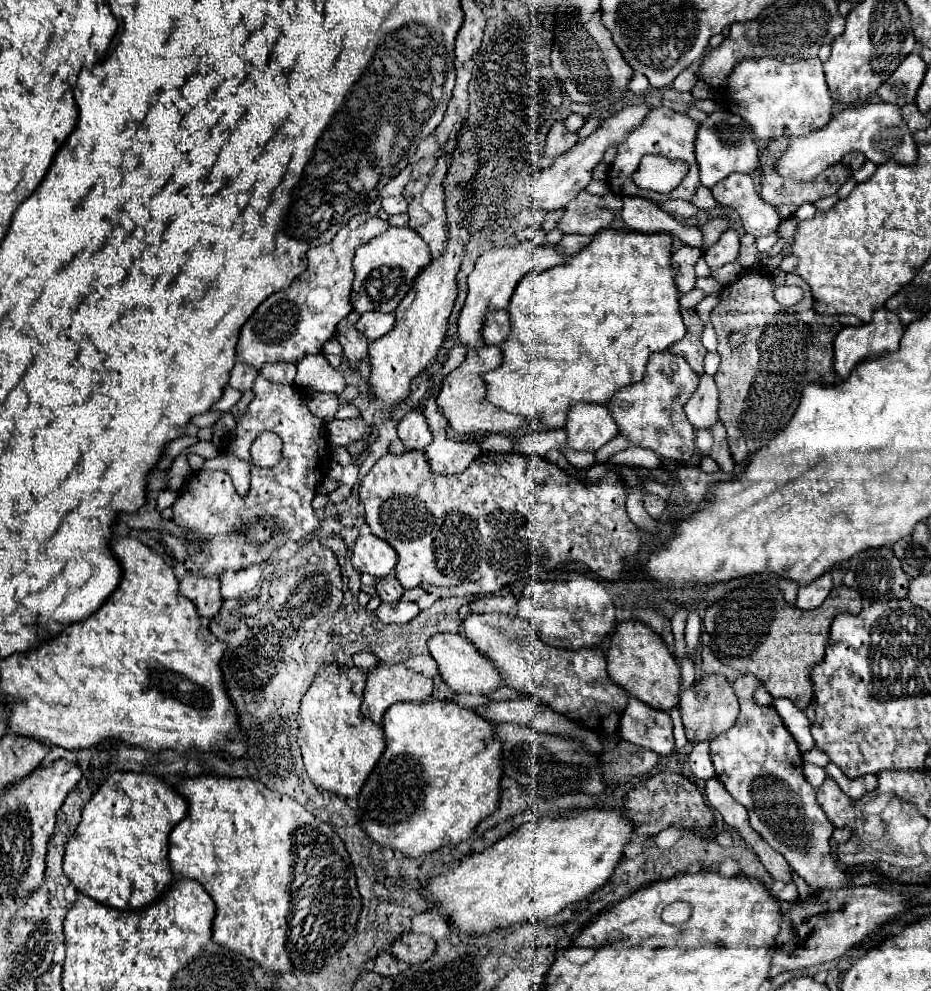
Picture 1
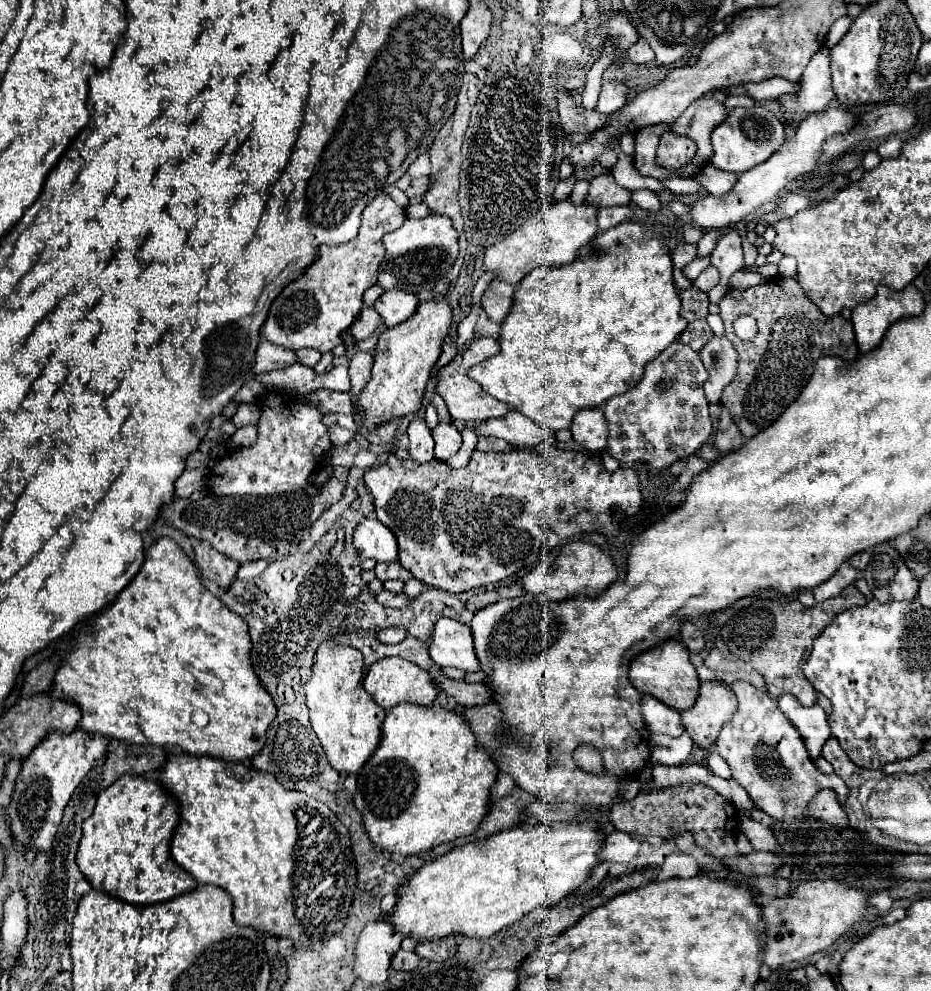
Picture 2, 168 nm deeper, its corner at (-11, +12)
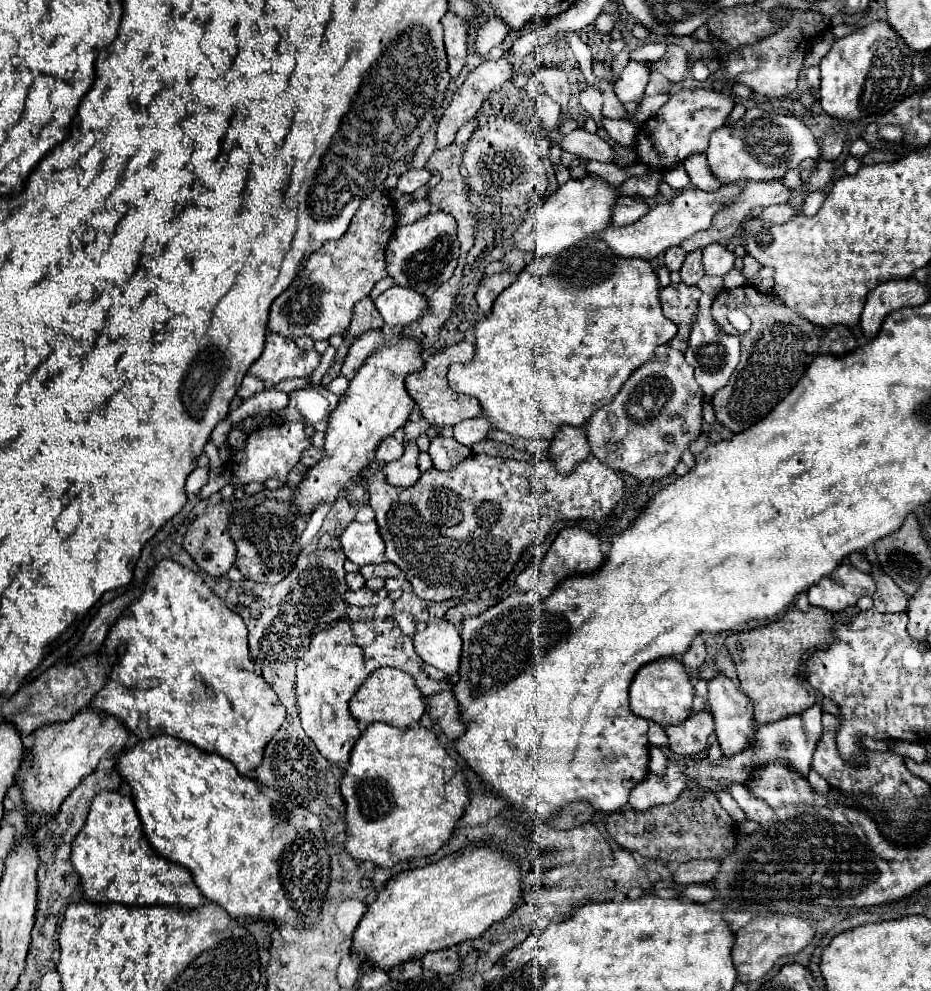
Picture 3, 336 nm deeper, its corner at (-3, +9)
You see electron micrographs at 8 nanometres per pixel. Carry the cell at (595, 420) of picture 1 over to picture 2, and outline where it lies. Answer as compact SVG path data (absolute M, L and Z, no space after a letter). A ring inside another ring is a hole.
M588 407L574 415L570 425L572 437L584 449L602 451L608 443L608 421L604 421L604 411L600 407Z

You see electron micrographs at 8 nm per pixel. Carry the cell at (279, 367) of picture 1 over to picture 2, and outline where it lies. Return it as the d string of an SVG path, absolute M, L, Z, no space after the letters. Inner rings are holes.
M304 347L304 349L296 351L296 357L298 357L298 363L302 363L302 365L306 365L306 367L314 367L314 365L318 363L318 359L320 359L320 353Z

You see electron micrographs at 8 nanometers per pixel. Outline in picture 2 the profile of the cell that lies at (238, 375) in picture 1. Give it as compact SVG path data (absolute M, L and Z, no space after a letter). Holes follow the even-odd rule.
M262 339L256 349L256 363L252 367L252 373L256 373L256 375L270 373L274 369L282 369L292 363L296 363L296 353L292 353L284 347L276 347L274 343L268 343L266 339Z

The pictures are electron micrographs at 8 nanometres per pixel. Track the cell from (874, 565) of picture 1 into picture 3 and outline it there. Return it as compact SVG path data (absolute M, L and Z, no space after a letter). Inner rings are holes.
M882 572L872 574L876 580L876 594L872 596L874 608L878 612L906 612L908 596Z

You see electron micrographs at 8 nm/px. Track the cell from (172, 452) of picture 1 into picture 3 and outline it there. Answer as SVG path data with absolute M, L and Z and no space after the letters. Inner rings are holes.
M270 388L270 390L262 390L254 396L246 398L238 410L228 414L228 420L232 424L238 424L240 420L244 420L248 416L268 416L272 412L280 412L286 406L288 406L288 394Z

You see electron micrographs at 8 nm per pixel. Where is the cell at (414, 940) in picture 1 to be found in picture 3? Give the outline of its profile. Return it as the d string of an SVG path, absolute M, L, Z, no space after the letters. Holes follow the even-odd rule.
M448 948L448 950L438 950L438 952L428 952L422 958L422 966L438 974L454 974L460 966L458 950Z

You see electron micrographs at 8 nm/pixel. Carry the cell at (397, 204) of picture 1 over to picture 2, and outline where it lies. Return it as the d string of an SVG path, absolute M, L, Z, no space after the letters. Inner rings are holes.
M422 177L422 179L416 179L410 183L410 187L404 191L408 197L420 197L424 195L428 189L428 177Z

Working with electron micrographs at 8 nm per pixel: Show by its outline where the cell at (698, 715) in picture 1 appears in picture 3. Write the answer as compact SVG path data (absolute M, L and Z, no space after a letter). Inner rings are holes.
M710 712L692 714L678 726L664 728L668 734L668 748L674 754L700 754L708 746L708 738L714 732L714 720Z

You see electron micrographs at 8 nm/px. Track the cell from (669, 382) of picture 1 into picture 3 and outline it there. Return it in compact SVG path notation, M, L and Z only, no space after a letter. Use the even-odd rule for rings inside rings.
M668 344L658 346L654 360L634 370L612 404L596 410L586 422L590 452L612 470L630 474L636 480L670 476L680 462L680 454L702 432L703 400L704 394L684 354Z

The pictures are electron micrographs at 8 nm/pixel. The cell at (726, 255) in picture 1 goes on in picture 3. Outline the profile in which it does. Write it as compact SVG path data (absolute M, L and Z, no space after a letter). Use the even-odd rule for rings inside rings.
M710 244L702 250L702 262L708 276L724 276L734 268L734 254L720 244Z

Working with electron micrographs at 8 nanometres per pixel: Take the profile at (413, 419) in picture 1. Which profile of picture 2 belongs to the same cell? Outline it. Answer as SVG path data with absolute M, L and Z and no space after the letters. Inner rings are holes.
M414 419L408 425L408 453L412 459L426 463L434 457L434 439L430 435L430 427L426 423L426 419Z

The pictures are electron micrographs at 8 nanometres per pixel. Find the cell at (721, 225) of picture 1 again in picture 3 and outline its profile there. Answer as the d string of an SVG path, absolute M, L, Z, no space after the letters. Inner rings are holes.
M690 252L680 268L680 276L682 276L682 282L686 286L696 286L698 280L704 276L704 268L702 268L702 258L700 258L700 252Z

